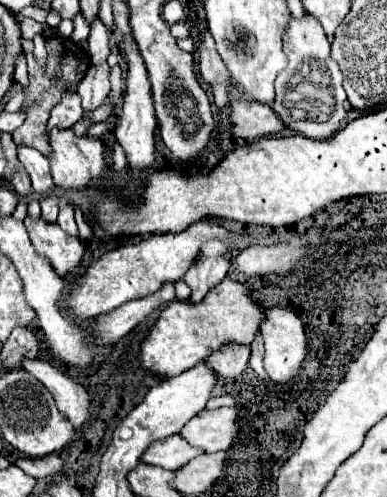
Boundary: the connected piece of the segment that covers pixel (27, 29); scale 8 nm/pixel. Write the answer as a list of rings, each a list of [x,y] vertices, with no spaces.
[[[21,17],[19,23],[21,23],[21,35],[23,35],[25,41],[33,41],[33,37],[39,35],[39,33],[43,31],[41,23],[37,23],[37,21],[33,21],[33,19],[25,19],[25,17]]]

